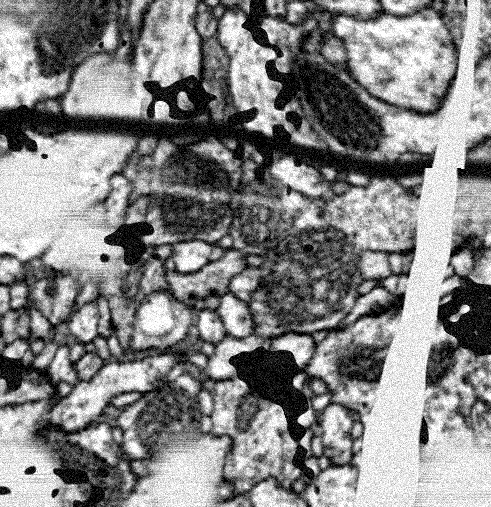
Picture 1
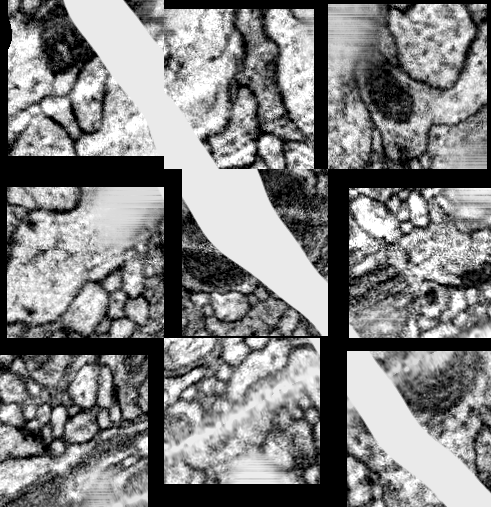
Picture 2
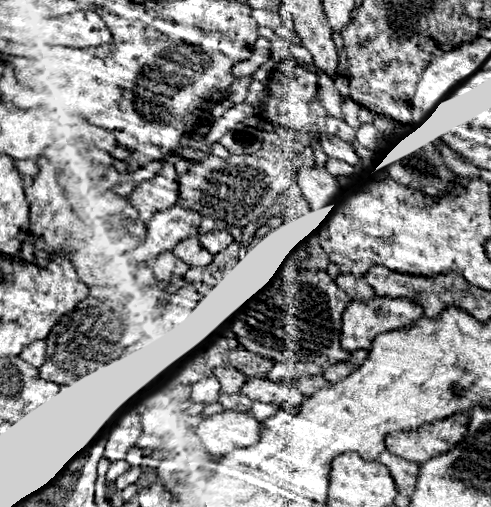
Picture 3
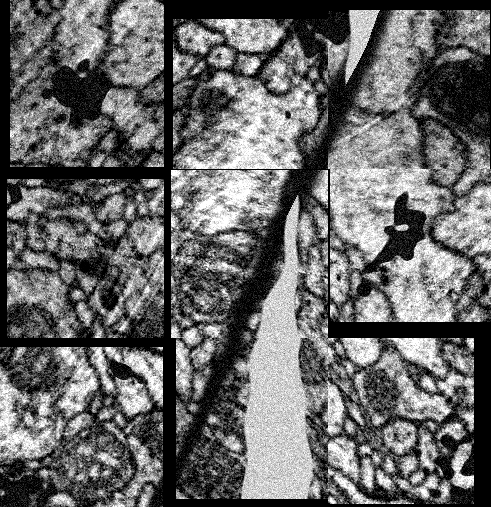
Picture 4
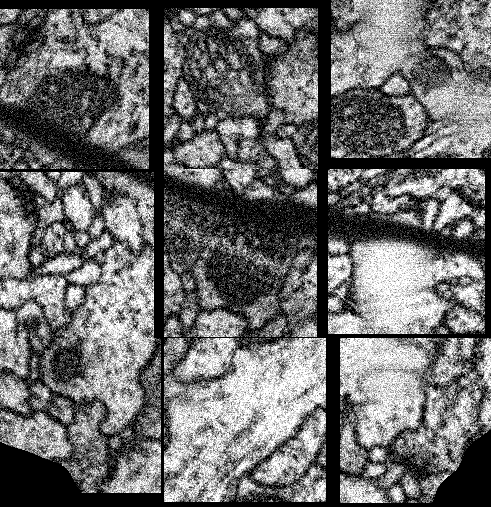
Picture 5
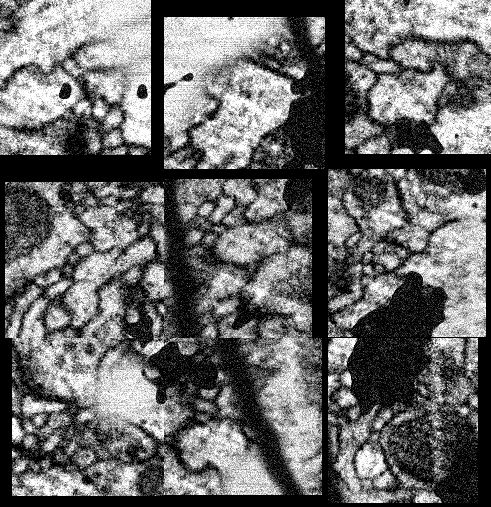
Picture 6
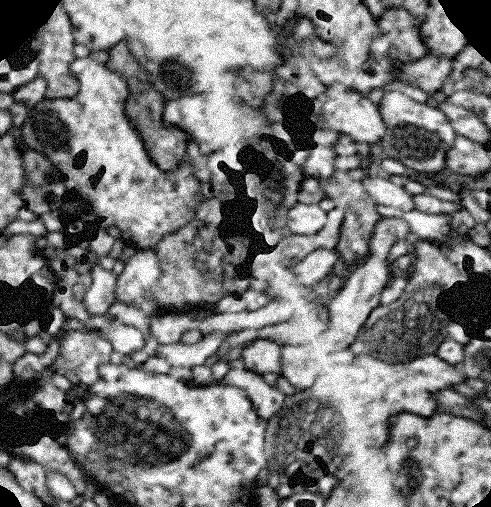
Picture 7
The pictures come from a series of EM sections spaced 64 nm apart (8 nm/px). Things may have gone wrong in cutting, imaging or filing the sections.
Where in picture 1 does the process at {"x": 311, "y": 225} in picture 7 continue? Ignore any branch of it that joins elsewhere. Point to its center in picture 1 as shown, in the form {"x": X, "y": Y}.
{"x": 190, "y": 256}

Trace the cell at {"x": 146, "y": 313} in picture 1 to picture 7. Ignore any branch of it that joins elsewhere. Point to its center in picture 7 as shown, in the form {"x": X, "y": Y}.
{"x": 310, "y": 269}

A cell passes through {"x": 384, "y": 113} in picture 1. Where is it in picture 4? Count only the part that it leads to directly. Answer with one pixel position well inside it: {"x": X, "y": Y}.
{"x": 81, "y": 40}

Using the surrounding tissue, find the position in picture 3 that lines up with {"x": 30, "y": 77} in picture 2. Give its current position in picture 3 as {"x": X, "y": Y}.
{"x": 432, "y": 504}

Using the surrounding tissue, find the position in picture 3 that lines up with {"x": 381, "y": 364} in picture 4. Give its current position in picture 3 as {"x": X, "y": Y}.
{"x": 207, "y": 453}

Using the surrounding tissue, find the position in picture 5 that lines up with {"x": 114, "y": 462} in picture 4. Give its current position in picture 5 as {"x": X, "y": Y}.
{"x": 237, "y": 92}

